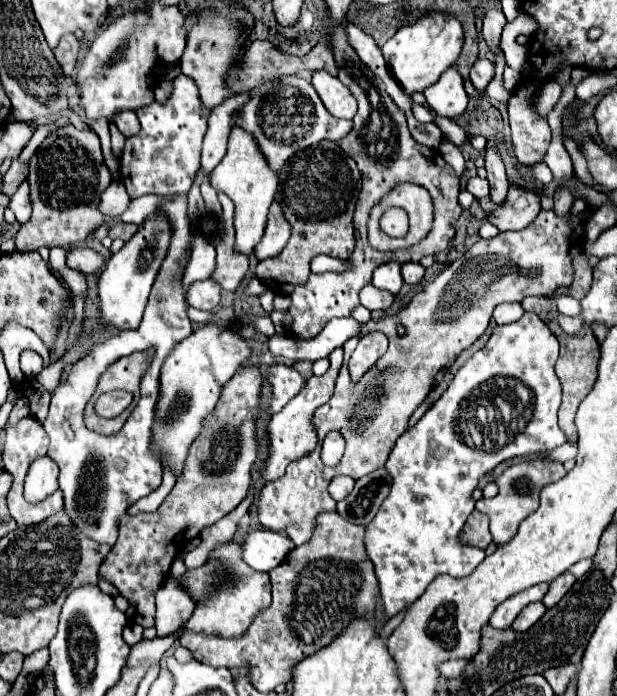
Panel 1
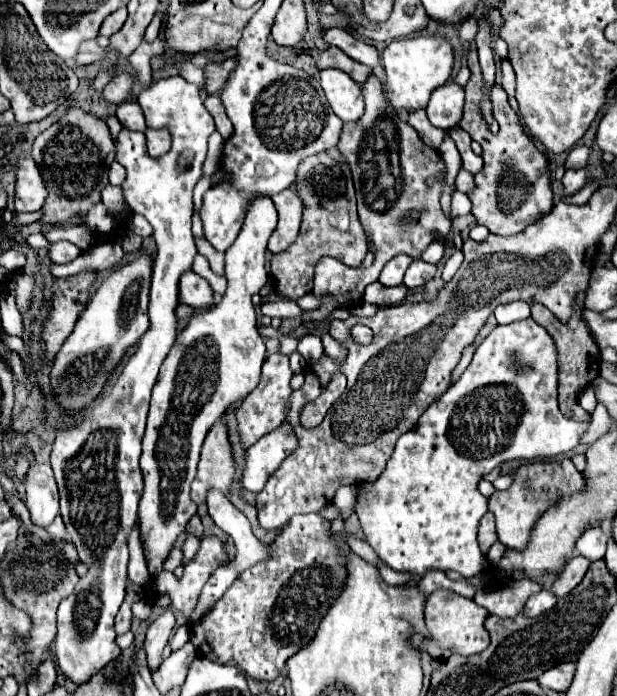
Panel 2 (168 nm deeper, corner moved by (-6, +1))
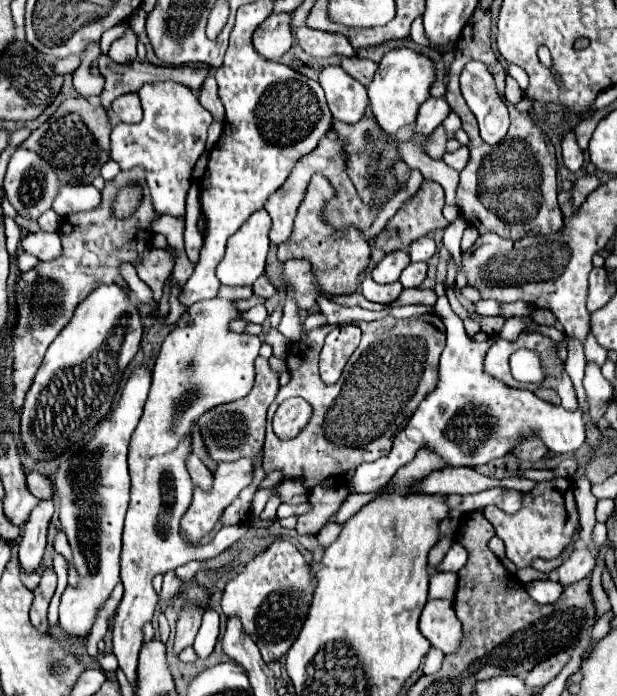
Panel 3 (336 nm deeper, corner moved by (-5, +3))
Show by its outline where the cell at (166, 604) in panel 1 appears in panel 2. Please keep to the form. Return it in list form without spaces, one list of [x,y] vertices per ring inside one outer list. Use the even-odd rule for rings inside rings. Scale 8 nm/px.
[[[165,610],[161,616],[157,616],[147,630],[145,636],[145,650],[147,650],[147,666],[151,670],[157,670],[161,664],[161,652],[169,644],[171,630],[175,626],[175,612]]]

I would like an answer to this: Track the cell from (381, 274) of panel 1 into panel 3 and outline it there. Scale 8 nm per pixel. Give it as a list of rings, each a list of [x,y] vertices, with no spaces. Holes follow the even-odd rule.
[[[404,250],[398,252],[390,252],[386,254],[370,272],[370,276],[378,282],[378,284],[388,284],[388,282],[396,282],[400,278],[400,272],[410,264],[410,256]]]

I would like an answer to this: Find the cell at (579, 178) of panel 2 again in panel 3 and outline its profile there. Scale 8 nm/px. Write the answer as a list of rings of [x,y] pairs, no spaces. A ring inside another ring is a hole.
[[[572,130],[566,132],[562,138],[562,158],[564,158],[564,164],[570,172],[578,172],[582,168],[584,152],[582,152],[582,148],[578,148],[576,134]]]

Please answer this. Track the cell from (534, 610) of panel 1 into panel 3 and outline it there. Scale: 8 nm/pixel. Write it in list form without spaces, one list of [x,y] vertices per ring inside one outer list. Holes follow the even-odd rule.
[[[532,580],[524,584],[524,588],[538,604],[550,604],[562,594],[562,584],[556,580]]]

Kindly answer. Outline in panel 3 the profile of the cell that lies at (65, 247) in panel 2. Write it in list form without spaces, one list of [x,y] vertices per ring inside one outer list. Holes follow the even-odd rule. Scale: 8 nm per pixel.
[[[48,232],[26,234],[22,238],[22,248],[24,248],[24,252],[36,256],[38,260],[52,260],[62,254],[62,244],[60,244],[60,238],[56,232],[52,232],[52,234],[48,234]]]

